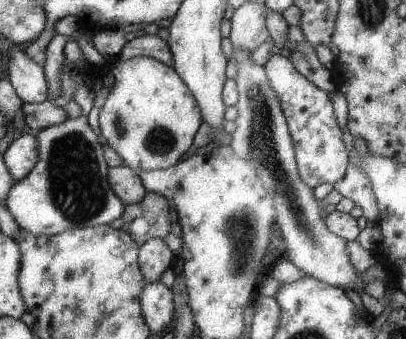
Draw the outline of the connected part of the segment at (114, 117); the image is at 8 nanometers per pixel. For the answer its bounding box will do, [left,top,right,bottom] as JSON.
[98,57,201,170]

